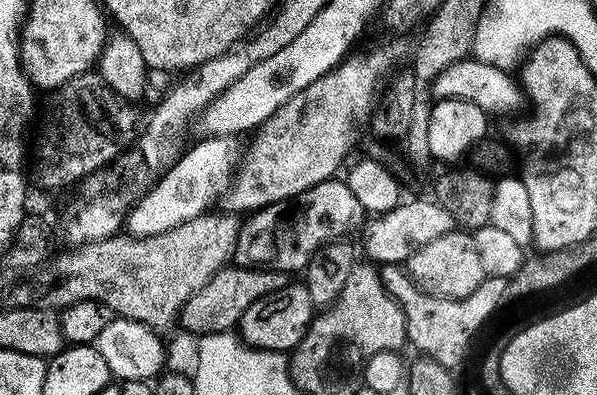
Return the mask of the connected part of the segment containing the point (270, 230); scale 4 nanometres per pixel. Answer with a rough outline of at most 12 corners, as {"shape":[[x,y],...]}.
{"shape":[[347,180],[241,220],[232,261],[299,274],[365,224]]}

